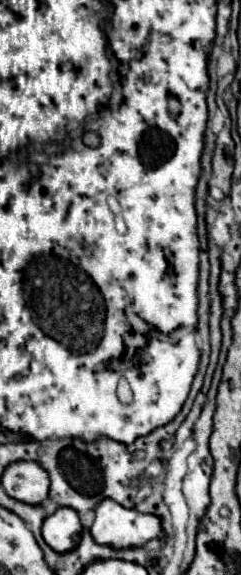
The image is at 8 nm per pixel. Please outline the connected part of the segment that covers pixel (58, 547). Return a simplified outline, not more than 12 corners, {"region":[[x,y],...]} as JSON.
{"region":[[61,506],[43,522],[55,552],[81,540],[79,514]]}

